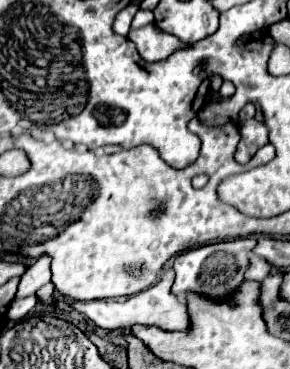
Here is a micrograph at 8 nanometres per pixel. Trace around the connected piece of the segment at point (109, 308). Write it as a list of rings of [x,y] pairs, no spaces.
[[[164,266],[160,272],[160,280],[152,288],[146,288],[144,292],[130,296],[126,302],[94,300],[94,302],[78,302],[74,304],[74,308],[86,314],[96,326],[104,330],[116,330],[120,326],[132,326],[132,324],[152,324],[162,330],[188,330],[186,304],[180,302],[176,296],[172,296],[172,280],[174,280],[174,268]]]

